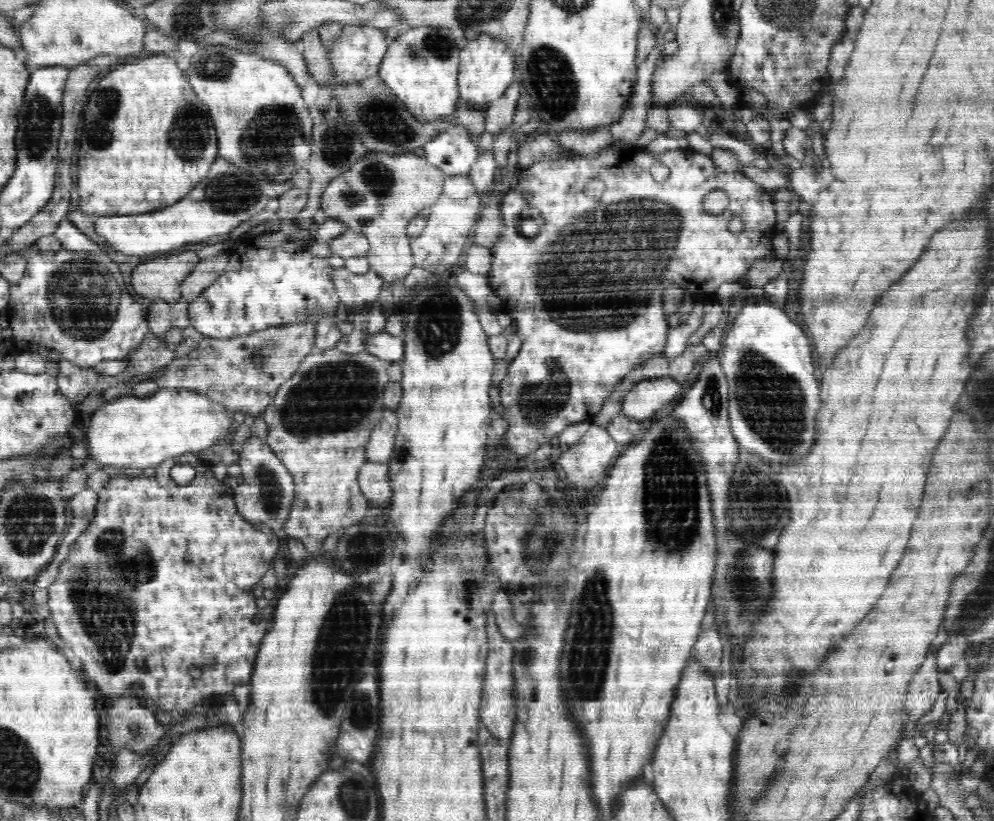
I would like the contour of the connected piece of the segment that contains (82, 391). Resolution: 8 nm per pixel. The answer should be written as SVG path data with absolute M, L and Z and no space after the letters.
M61 359L59 361L59 373L56 376L60 392L73 404L81 403L88 394L90 386L84 378L85 368Z

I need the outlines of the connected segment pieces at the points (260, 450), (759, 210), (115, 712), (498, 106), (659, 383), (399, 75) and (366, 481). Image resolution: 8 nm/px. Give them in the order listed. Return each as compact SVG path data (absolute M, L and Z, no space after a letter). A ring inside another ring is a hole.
M248 437L241 445L238 455L240 457L237 464L240 465L243 480L232 492L239 513L255 526L262 522L274 532L284 530L295 497L291 472L288 472L282 461L260 437Z
M615 143L602 148L596 155L570 153L557 159L541 160L527 167L524 180L511 188L500 203L506 230L491 248L494 264L488 277L492 293L499 296L503 304L506 302L503 307L516 320L516 333L523 339L520 352L509 361L508 372L499 385L504 420L509 424L500 446L520 461L525 461L526 456L529 458L543 443L558 437L566 426L591 422L618 382L638 365L663 354L667 344L666 332L670 327L662 312L664 292L658 290L677 284L680 288L694 288L702 294L714 292L722 282L740 281L740 276L758 258L772 258L776 214L773 201L762 186L742 172L720 168L716 156L696 152L690 147L672 148L655 157L670 170L670 176L664 182L656 182L650 173L653 158L640 149ZM590 178L598 178L606 184L606 194L600 202L584 196L582 188ZM714 190L724 191L730 200L723 214L708 214L704 209L704 197ZM520 192L532 192L530 205L540 211L541 220L544 220L536 225L538 228L534 226L518 232L522 204ZM732 216L740 216L746 224L744 232L738 236L730 234L726 226ZM614 296L618 306L636 308L592 308L592 302L602 306L614 304Z
M136 698L116 700L110 716L114 720L108 724L108 742L116 752L130 750L133 754L150 754L150 750L170 730L170 726L161 725L152 712L137 702Z
M514 81L498 100L494 100L487 106L485 110L485 131L491 132L495 136L509 127L522 90L524 90L522 84Z
M660 377L636 383L624 397L621 412L628 418L642 421L660 415L660 408L667 406L682 392L682 384L673 378Z
M420 25L400 33L389 45L378 75L416 120L450 118L459 98L460 51L450 29Z
M366 461L359 470L358 485L373 506L386 506L392 500L392 483L388 478L388 463Z

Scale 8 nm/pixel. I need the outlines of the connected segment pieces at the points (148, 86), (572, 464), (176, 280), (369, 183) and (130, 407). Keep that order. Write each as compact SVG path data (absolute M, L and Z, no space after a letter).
M152 56L152 58L137 59L134 63L122 63L110 71L110 74L101 78L98 88L90 94L90 102L85 105L86 110L83 110L84 130L82 136L78 136L80 196L78 208L86 214L98 217L124 213L139 215L142 212L148 213L150 210L166 208L170 204L176 204L180 198L184 198L194 184L198 184L209 174L210 164L219 156L216 134L178 134L178 140L184 140L182 148L186 148L186 150L178 150L178 156L172 150L172 146L166 144L168 134L164 132L170 132L174 124L176 130L180 124L188 124L188 128L194 124L194 128L200 128L202 118L198 116L204 112L208 116L207 108L196 98L198 96L191 88L186 72L178 68L171 56L168 58Z
M592 424L577 444L554 461L562 466L572 486L590 494L590 490L596 492L603 484L620 450L624 448L620 448L607 429Z
M182 252L170 258L156 258L138 264L130 284L134 292L151 302L163 300L174 303L181 298L181 284L199 263L194 252Z
M369 152L362 160L356 161L350 170L334 178L330 186L326 186L322 194L321 210L326 218L346 221L348 229L366 235L369 241L369 251L366 257L370 268L380 275L384 282L394 282L404 279L416 266L406 233L408 222L418 216L421 210L431 208L439 200L447 177L437 166L431 165L424 156L418 156L413 152L401 155Z
M162 388L148 397L138 398L127 394L105 402L92 414L88 430L85 432L88 456L80 464L89 469L96 468L141 468L157 467L164 460L187 454L188 450L204 450L216 440L230 432L230 420L226 416L226 405L214 401L210 395L196 389Z

